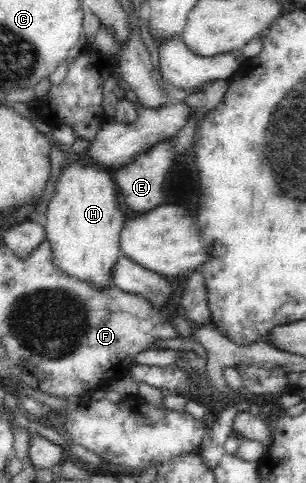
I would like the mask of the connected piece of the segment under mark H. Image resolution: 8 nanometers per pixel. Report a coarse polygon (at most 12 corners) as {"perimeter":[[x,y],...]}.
{"perimeter":[[61,167],[41,221],[52,262],[114,286],[128,212],[112,175]]}

